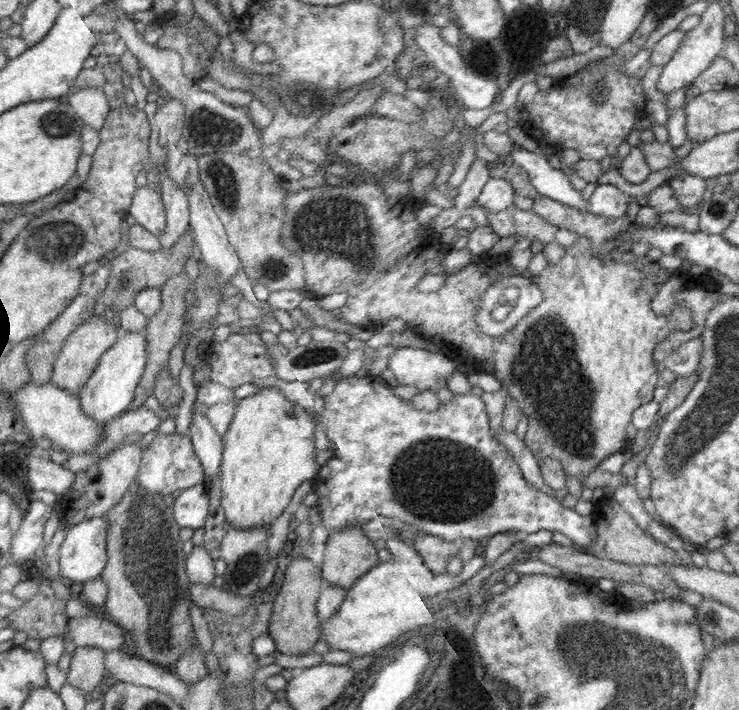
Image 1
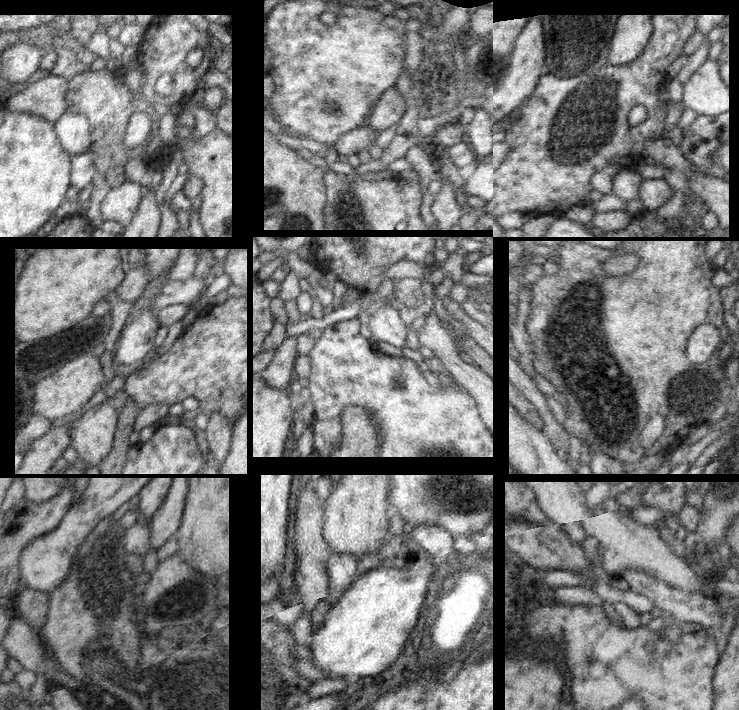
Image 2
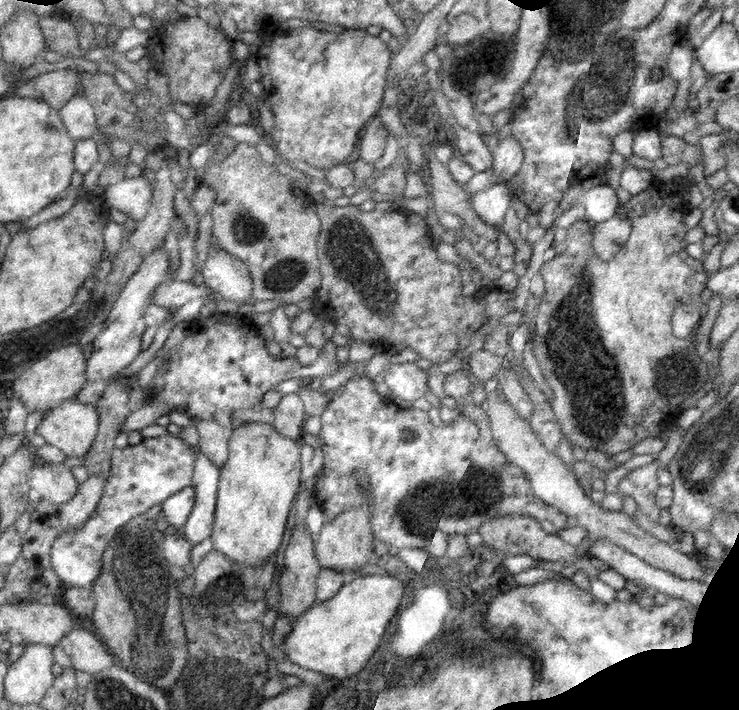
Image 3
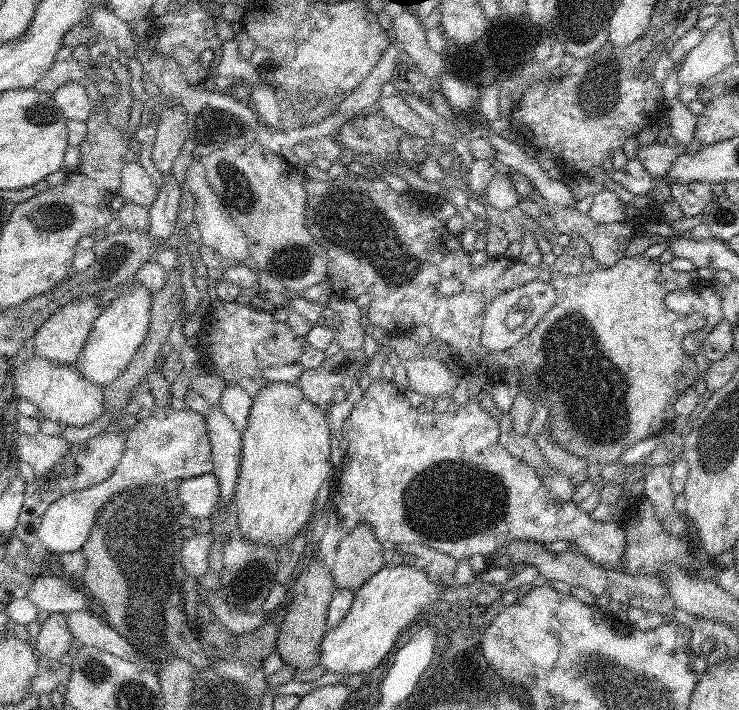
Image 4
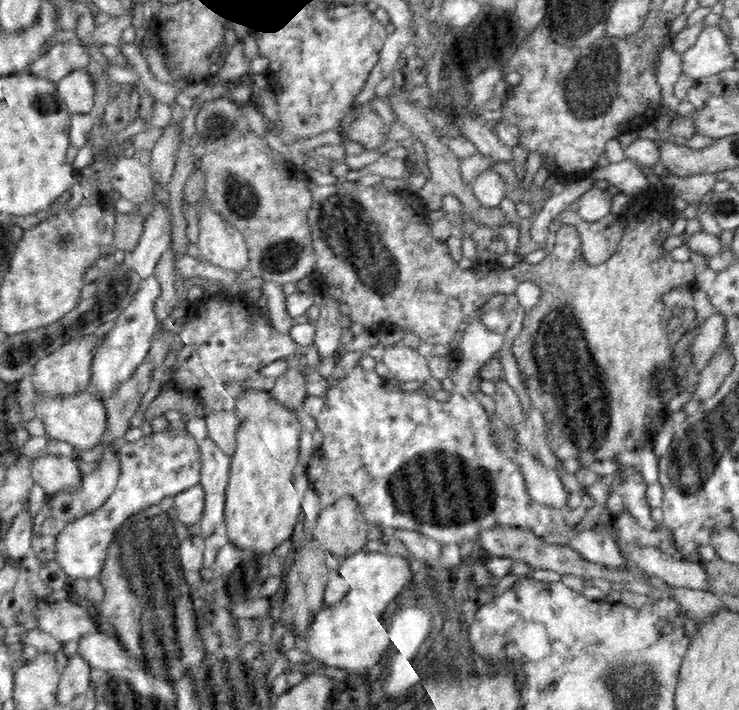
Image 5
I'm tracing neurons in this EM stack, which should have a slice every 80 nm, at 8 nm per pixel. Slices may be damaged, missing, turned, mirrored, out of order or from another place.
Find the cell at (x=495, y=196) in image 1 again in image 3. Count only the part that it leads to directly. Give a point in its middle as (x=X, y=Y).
(x=491, y=204)

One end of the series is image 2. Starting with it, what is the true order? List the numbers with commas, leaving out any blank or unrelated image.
2, 3, 5, 4, 1

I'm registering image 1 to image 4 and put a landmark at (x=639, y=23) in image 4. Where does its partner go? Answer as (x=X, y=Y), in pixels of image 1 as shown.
(x=634, y=19)

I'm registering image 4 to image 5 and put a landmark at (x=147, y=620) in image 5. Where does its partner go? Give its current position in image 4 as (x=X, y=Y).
(x=133, y=604)

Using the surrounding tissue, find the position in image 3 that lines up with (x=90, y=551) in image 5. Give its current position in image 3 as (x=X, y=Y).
(x=79, y=554)

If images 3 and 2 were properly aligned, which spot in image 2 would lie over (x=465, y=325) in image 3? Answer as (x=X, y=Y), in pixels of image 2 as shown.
(x=437, y=281)

